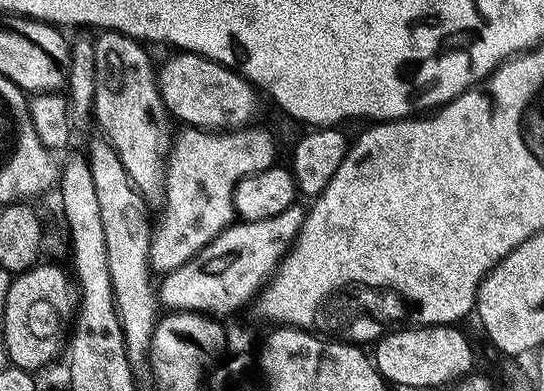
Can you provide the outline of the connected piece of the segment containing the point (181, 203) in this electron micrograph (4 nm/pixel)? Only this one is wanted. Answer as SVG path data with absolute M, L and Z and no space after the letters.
M247 125L241 129L227 129L217 133L204 131L197 127L186 127L177 132L176 138L168 148L164 160L164 196L166 208L157 212L152 223L150 241L150 265L155 272L165 273L184 265L200 249L207 247L224 228L235 222L234 190L244 177L260 173L264 169L275 166L274 139L258 125Z

